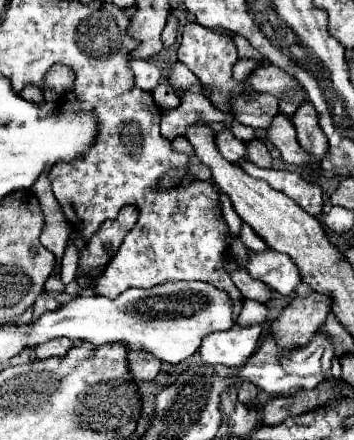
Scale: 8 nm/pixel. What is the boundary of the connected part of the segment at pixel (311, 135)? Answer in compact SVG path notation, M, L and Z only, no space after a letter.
M304 101L300 109L290 117L290 121L296 127L298 143L314 157L322 159L328 151L328 141L322 133L322 127L318 125L318 111L310 105L310 101Z

